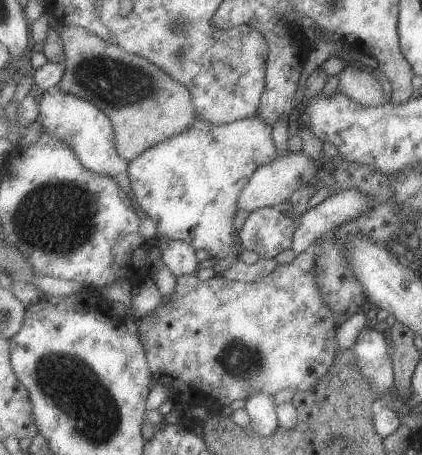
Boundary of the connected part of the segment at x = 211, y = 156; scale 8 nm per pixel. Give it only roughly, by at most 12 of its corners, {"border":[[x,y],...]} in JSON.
{"border":[[261,116],[193,128],[131,160],[157,235],[241,255],[241,192],[280,156]]}

